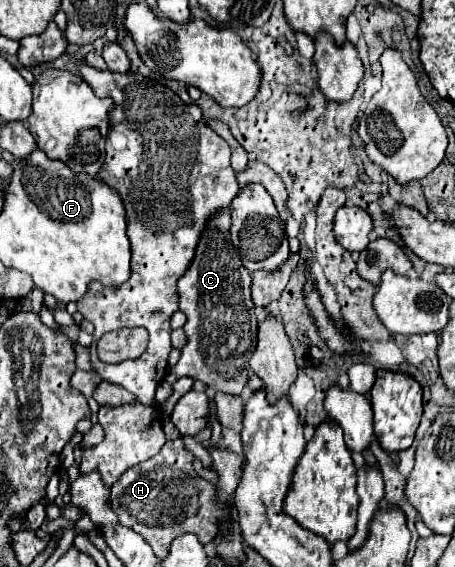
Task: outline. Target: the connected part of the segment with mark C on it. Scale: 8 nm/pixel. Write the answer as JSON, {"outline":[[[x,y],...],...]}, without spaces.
{"outline":[[[230,207],[214,215],[202,231],[196,257],[178,281],[180,311],[188,317],[184,331],[188,337],[180,361],[170,367],[164,380],[174,384],[180,377],[200,379],[212,391],[240,395],[250,373],[250,355],[256,347],[258,319],[250,299],[250,273],[242,267],[238,251],[230,241]]]}

